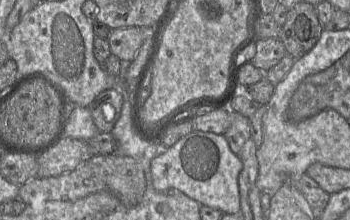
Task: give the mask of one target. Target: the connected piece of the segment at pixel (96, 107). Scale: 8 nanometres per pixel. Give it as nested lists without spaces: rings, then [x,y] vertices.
[[[119,89],[101,92],[88,107],[99,132],[111,132],[120,118],[124,95]]]

